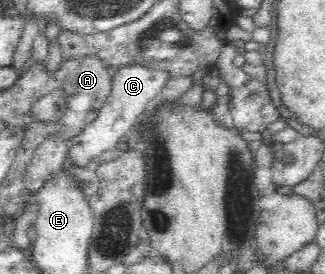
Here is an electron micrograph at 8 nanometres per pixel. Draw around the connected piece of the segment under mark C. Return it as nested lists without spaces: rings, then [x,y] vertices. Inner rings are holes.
[[[131,63],[121,64],[111,68],[112,86],[111,93],[99,110],[96,120],[93,120],[81,133],[75,134],[71,141],[71,150],[68,158],[72,165],[89,168],[89,163],[103,153],[116,149],[116,145],[123,144],[132,131],[138,119],[146,112],[146,108],[155,96],[170,80],[171,76],[166,70]]]

